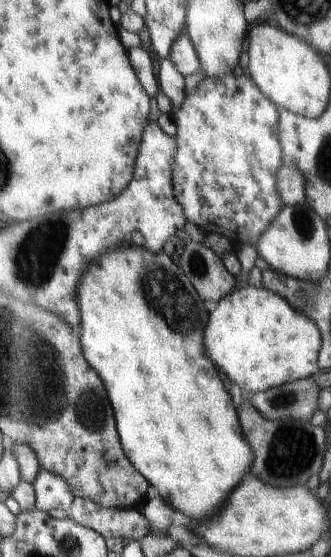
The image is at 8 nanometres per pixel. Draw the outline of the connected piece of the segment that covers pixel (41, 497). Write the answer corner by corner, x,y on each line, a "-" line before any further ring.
42,467
38,480
32,482
32,485
36,488
36,502
38,502
36,507
40,510
44,512
52,512
52,510
68,512
70,510
75,495
67,480
60,478
55,472

